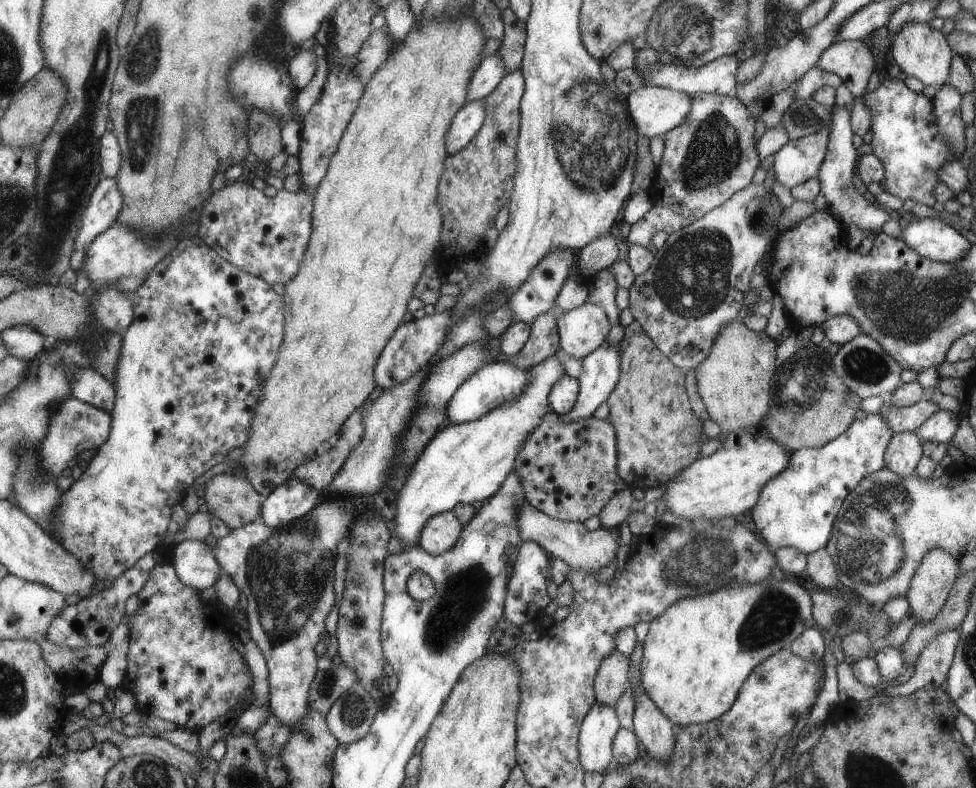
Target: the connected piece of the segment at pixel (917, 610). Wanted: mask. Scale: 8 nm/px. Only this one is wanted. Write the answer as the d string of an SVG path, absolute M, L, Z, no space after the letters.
M942 548L927 551L905 594L908 614L913 614L919 623L933 619L949 598L955 578L957 562L950 553Z

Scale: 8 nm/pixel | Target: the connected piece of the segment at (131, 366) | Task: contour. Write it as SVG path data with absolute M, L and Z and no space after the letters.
M197 234L181 238L170 250L169 255L163 256L151 270L148 278L135 289L130 298L134 304L135 320L131 326L123 332L122 354L118 362L118 370L113 382L117 391L117 400L112 416L112 429L110 438L96 452L79 478L74 479L72 485L62 496L62 503L58 504L58 510L54 514L57 520L56 540L63 542L75 557L77 557L100 581L107 582L111 586L122 574L125 574L147 552L153 552L155 547L162 542L167 532L171 532L171 514L175 504L183 504L187 500L187 486L195 484L199 476L207 476L215 464L223 464L228 461L227 456L235 452L235 448L242 447L249 438L250 424L253 422L254 410L261 398L262 384L269 375L273 366L281 339L283 338L283 320L285 320L285 308L283 308L283 295L275 292L267 284L266 280L251 276L243 272L235 265L229 264L219 253L206 245Z

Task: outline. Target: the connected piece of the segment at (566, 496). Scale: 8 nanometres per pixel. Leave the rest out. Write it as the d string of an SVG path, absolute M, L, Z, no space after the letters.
M547 413L522 442L513 470L525 489L525 500L539 512L562 521L582 523L585 518L595 516L610 502L613 492L619 492L625 486L617 471L617 436L614 428L606 419L599 420L593 416L569 423L556 413Z

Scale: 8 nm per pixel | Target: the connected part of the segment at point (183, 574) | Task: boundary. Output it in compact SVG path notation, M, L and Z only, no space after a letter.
M184 540L175 544L168 562L183 584L200 591L217 582L221 575L221 566L211 546L200 540Z

